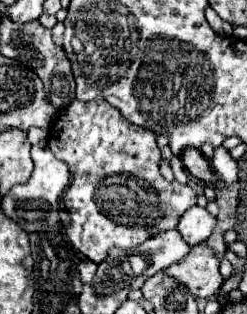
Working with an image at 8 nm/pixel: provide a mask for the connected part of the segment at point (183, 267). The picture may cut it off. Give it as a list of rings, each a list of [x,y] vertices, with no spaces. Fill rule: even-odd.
[[[204,243],[194,245],[190,255],[170,265],[166,273],[184,283],[194,297],[212,297],[224,283],[224,277],[218,271],[218,259]]]

